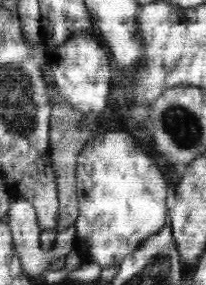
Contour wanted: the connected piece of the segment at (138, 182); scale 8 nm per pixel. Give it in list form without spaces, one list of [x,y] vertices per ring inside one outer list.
[[[112,128],[109,132],[91,137],[78,155],[75,178],[78,185],[79,213],[75,223],[76,237],[73,247],[80,250],[87,261],[98,263],[103,269],[120,266],[146,238],[168,223],[167,179],[162,169],[156,165],[155,159],[144,153],[136,140],[128,131]]]

